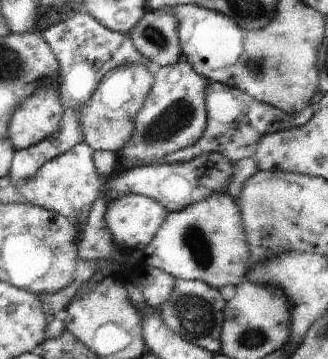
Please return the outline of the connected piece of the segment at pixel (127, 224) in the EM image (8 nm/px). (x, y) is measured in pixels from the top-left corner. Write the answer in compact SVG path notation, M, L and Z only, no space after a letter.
M126 194L108 204L105 218L117 248L123 253L132 253L144 249L153 240L162 225L166 225L168 215L169 211L161 202L140 194Z

